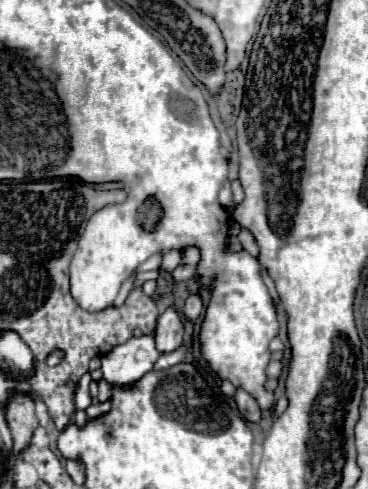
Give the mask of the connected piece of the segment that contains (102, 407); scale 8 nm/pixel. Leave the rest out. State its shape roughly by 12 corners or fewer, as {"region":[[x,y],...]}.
{"region":[[108,401],[92,403],[86,409],[88,419],[106,415],[112,407]]}

